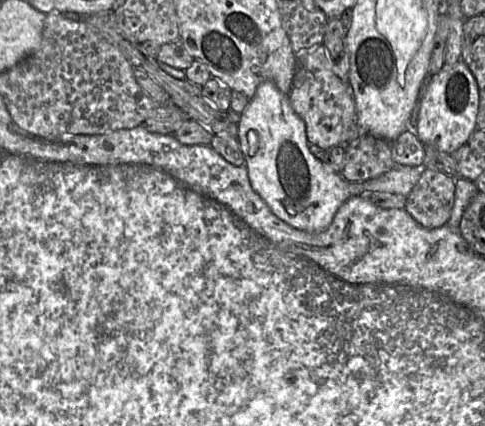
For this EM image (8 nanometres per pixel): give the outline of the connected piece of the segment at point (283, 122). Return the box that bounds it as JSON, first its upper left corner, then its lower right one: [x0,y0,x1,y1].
[237,81,423,233]

